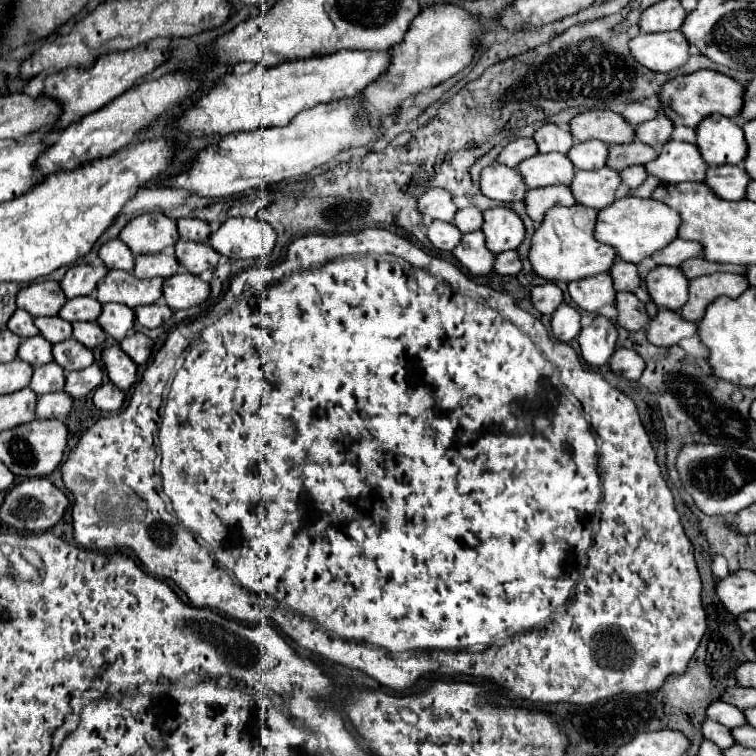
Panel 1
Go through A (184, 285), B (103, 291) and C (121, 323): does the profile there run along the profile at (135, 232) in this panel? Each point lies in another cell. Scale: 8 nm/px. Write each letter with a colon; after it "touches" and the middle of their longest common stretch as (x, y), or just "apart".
A: apart
B: apart
C: apart

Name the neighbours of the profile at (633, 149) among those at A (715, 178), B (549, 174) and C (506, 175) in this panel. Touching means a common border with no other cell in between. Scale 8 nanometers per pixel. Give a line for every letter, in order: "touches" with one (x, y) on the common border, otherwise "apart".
A: apart
B: apart
C: apart

